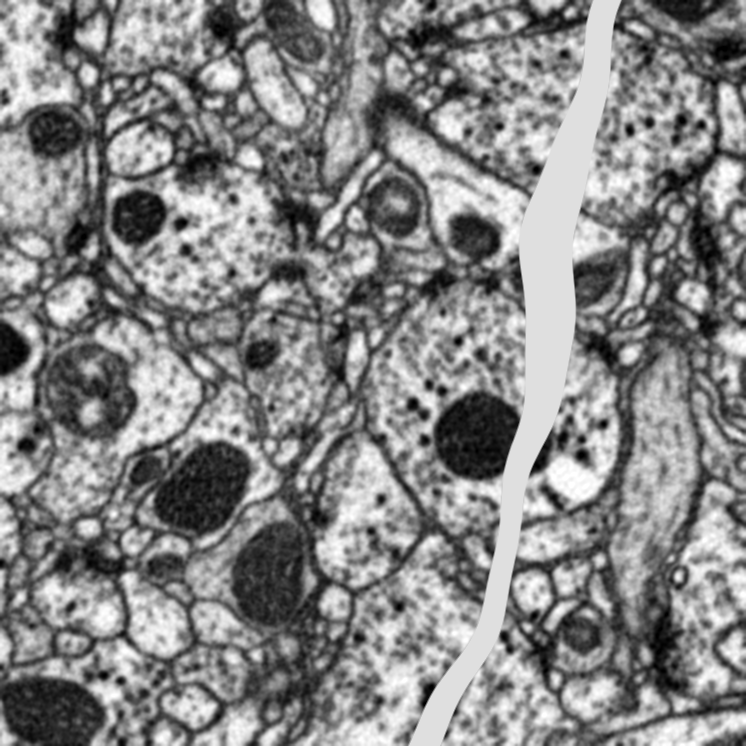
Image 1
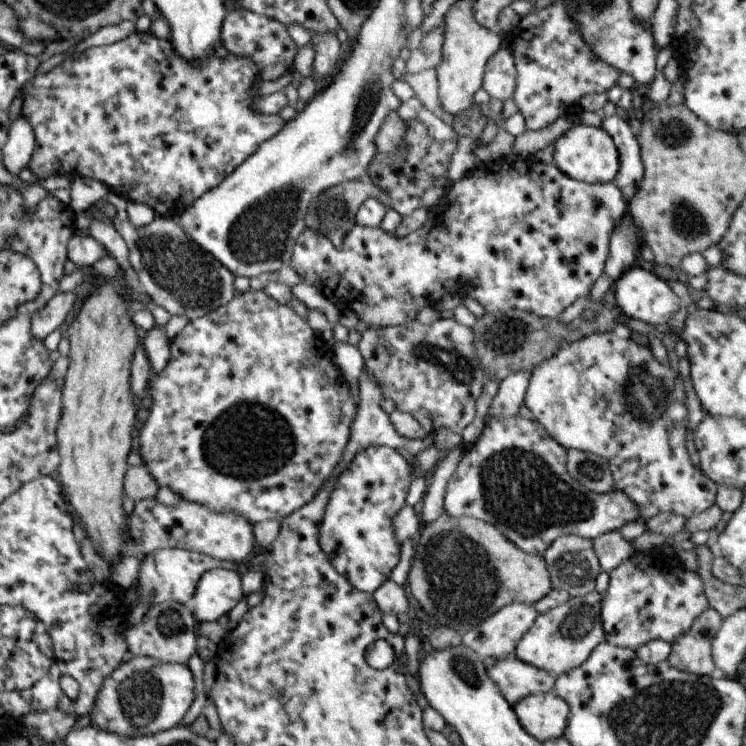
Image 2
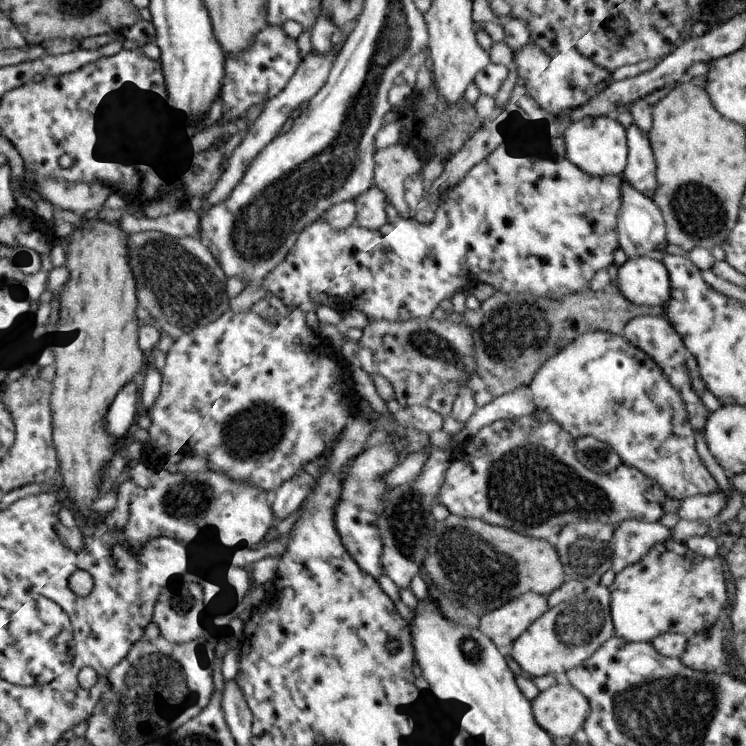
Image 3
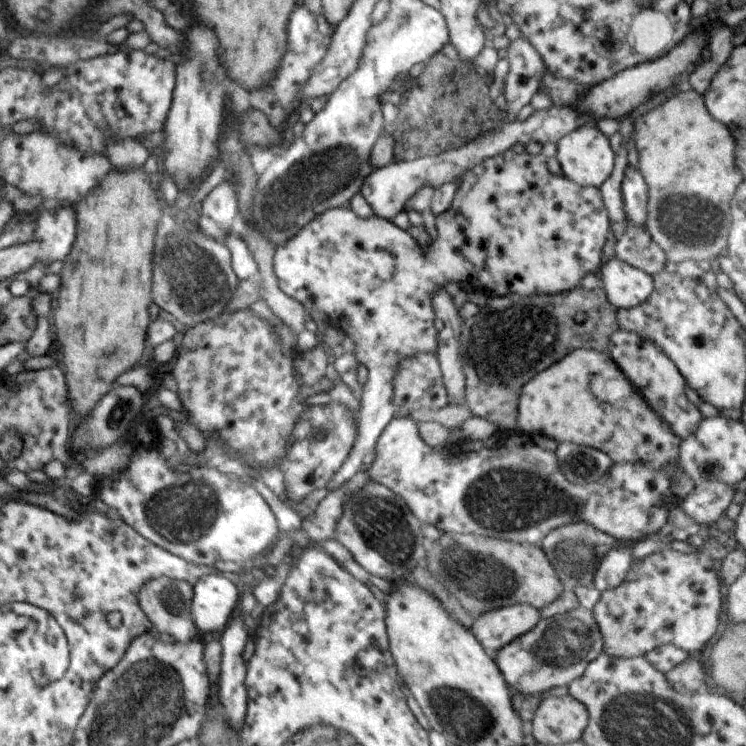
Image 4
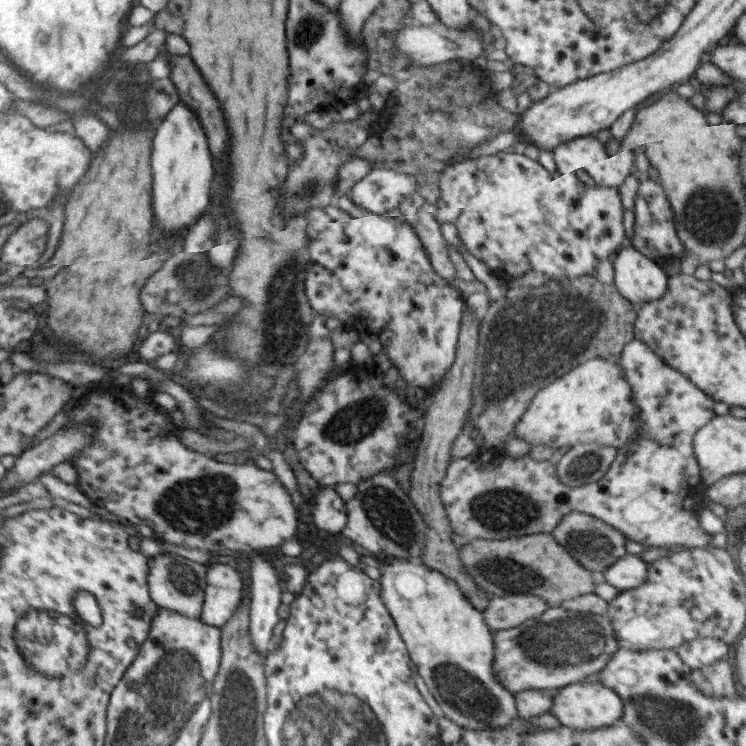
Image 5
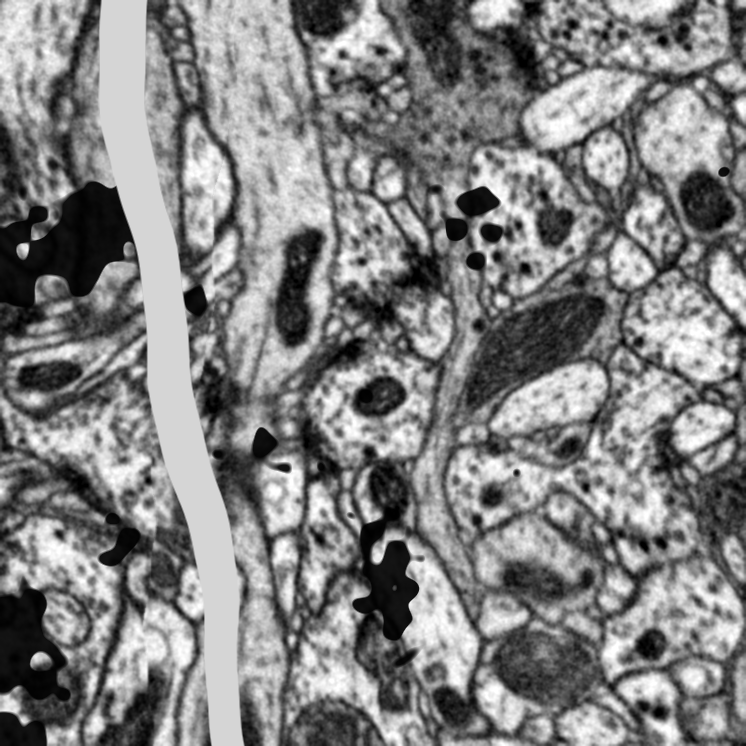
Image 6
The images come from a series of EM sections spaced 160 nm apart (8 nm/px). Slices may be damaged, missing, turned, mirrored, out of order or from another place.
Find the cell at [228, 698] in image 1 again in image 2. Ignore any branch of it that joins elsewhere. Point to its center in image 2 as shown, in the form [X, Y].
[516, 681]

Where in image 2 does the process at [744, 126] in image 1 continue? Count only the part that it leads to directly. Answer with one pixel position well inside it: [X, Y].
[17, 152]

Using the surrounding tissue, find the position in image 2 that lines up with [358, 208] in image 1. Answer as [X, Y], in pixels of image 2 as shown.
[366, 214]

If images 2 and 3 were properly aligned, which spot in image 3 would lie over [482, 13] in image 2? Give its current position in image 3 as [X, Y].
[472, 23]

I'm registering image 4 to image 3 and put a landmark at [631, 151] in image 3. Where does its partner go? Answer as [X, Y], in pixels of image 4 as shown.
[621, 161]

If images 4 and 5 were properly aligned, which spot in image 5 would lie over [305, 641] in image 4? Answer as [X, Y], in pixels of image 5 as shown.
[315, 621]

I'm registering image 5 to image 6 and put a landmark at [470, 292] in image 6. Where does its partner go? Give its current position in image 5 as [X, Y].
[465, 281]

